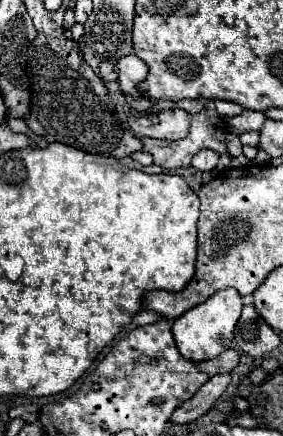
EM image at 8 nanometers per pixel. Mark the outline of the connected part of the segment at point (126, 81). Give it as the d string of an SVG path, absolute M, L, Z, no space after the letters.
M134 54L130 56L122 56L116 64L116 72L118 72L118 84L122 88L122 92L130 92L132 88L136 88L138 82L142 82L148 74L148 66L138 60Z

